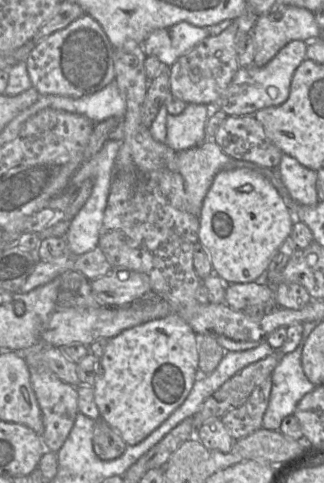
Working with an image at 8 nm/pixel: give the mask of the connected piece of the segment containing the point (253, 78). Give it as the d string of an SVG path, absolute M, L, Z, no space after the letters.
M293 40L287 43L265 66L240 67L220 98L217 108L228 116L244 116L254 115L257 111L266 107L283 104L289 98L293 74L306 59L306 53L307 42Z

